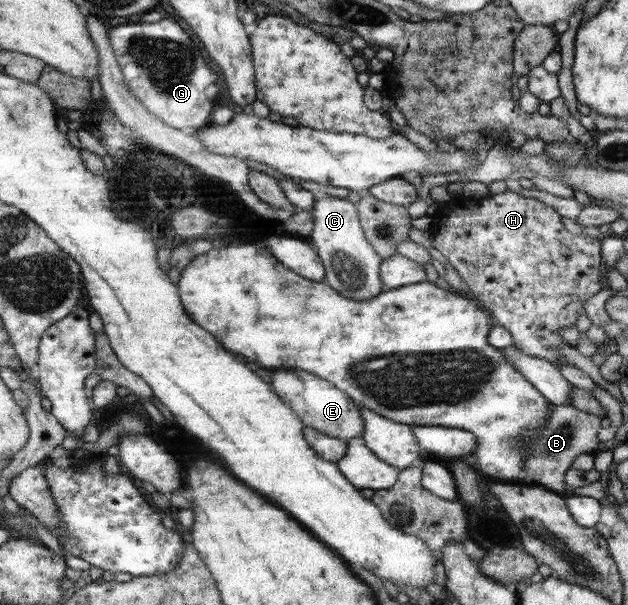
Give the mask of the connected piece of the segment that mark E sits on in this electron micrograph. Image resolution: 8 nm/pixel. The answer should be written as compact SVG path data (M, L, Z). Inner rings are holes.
M300 369L278 371L272 375L272 383L274 391L298 413L306 427L314 427L316 431L345 441L362 438L365 419L362 418L361 406L345 391L334 386L334 383Z

